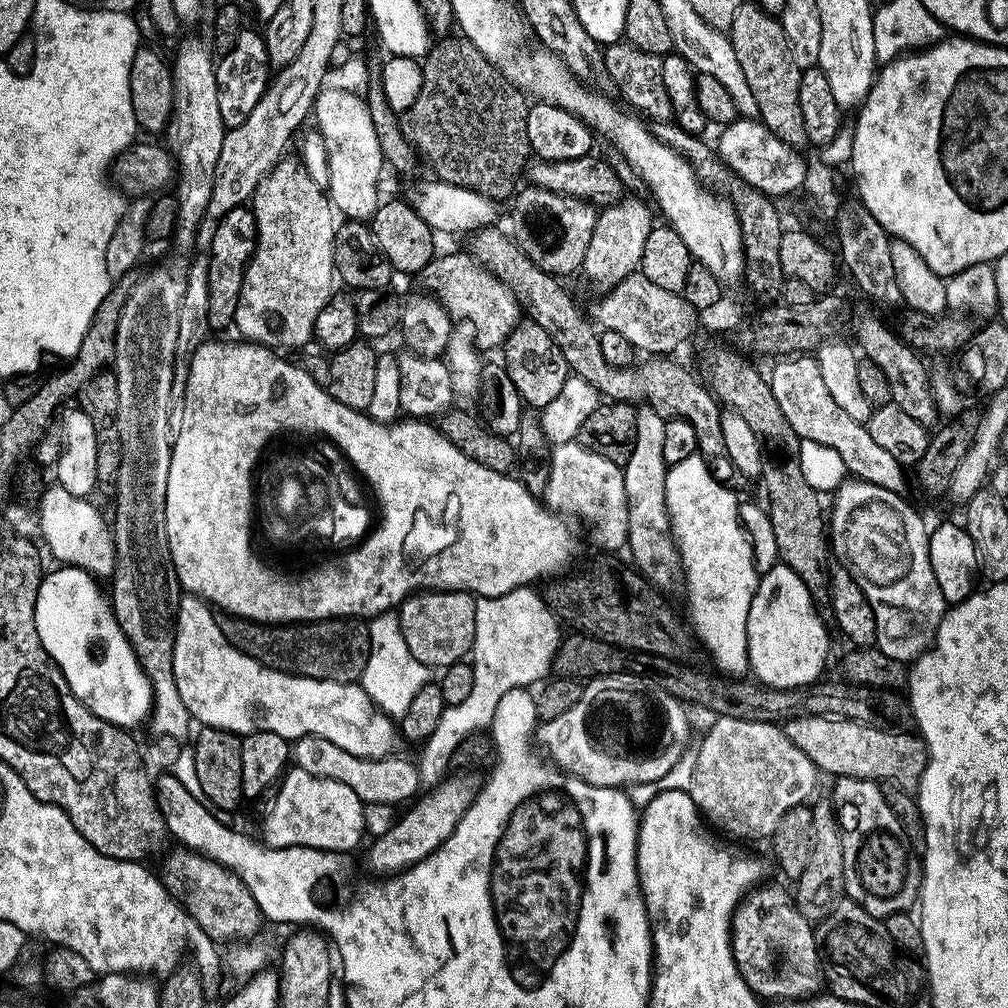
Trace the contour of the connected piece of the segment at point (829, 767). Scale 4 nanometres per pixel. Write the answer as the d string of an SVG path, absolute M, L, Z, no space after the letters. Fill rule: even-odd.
M795 716L782 725L784 737L821 773L829 772L832 778L853 776L863 780L893 780L900 788L915 790L928 765L928 752L919 735L912 732L887 732L830 716Z

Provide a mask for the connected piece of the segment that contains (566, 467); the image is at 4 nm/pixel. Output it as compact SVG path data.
M576 440L557 444L551 449L549 485L542 497L545 505L559 510L565 517L577 516L588 523L588 532L600 548L616 552L628 543L628 503L621 465L586 450Z

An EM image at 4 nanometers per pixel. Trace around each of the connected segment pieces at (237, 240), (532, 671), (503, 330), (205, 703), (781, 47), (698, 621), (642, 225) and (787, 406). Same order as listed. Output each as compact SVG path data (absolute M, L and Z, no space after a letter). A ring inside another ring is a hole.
M241 206L230 210L226 215L219 217L215 221L216 229L212 232L210 240L210 268L208 278L208 327L216 328L233 327L238 310L238 298L242 294L242 282L248 269L248 264L252 260L252 255L256 249L256 219L252 213L251 207Z
M532 586L515 588L510 590L510 594L477 599L474 642L470 653L474 690L470 690L470 698L466 698L466 702L445 707L438 730L434 730L434 734L424 741L418 771L425 785L435 786L445 779L454 750L458 750L466 737L475 736L491 725L498 698L502 698L506 690L528 688L535 680L543 681L552 672L552 663L562 639L562 624L536 590Z
M467 251L452 252L449 256L437 255L424 267L422 279L432 291L429 293L440 301L453 321L467 325L481 353L487 354L491 348L499 349L517 324L521 323L521 301L517 300L512 289L486 271Z
M181 595L172 638L172 674L178 686L178 695L182 702L186 702L189 717L195 723L197 720L197 725L206 728L221 728L235 732L241 738L249 736L251 732L269 732L289 742L298 741L303 736L321 736L334 742L334 746L342 746L342 750L350 754L371 760L389 755L398 741L397 725L373 704L359 683L343 684L291 676L259 664L226 642L226 634L222 634L217 613L199 596Z
M742 2L734 10L734 20L726 30L734 46L734 58L746 74L750 94L754 94L756 116L767 130L793 149L803 149L808 144L806 126L802 122L802 110L798 106L798 86L801 69L793 62L788 52L788 43L779 19L771 12L763 12L759 3ZM803 146L803 147L802 147Z
M698 454L671 465L666 474L666 510L672 523L672 537L676 539L684 567L683 587L686 592L688 588L687 619L703 651L709 652L713 662L721 668L719 671L725 677L740 678L749 671L746 618L750 618L750 602L754 602L761 573L756 571L756 559L752 557L748 535L740 524L738 499L726 485L719 484L716 479L717 473L710 471L708 463Z
M624 196L615 203L605 205L598 213L594 230L581 264L582 274L604 288L612 287L622 278L639 269L642 249L654 226L647 206L636 196Z
M808 354L795 358L784 358L772 368L770 383L772 394L786 421L793 427L800 440L820 443L838 452L845 462L847 471L857 480L865 480L874 486L882 486L891 492L900 492L904 484L905 465L898 463L882 446L870 438L867 427L861 421L850 418L846 410L841 410L838 402L830 398L830 390L822 382L815 359Z

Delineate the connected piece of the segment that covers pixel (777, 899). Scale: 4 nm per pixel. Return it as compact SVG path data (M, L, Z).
M776 884L753 887L732 915L734 962L757 998L769 1002L803 1000L817 995L825 983L824 970L816 949L816 933L799 913L793 897Z

